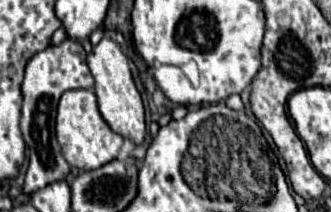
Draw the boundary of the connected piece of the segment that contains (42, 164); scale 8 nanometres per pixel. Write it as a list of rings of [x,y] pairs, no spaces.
[[[66,38],[60,46],[48,46],[46,50],[34,54],[32,60],[28,62],[24,82],[22,82],[24,102],[22,102],[22,118],[20,118],[24,142],[30,150],[28,170],[26,170],[24,186],[22,186],[22,192],[26,196],[30,196],[30,194],[34,194],[34,190],[42,190],[54,182],[66,182],[70,166],[62,156],[60,144],[56,142],[52,116],[56,114],[58,100],[66,90],[92,88],[92,86],[94,86],[94,78],[86,64],[86,52],[84,52],[82,44],[72,38]]]

